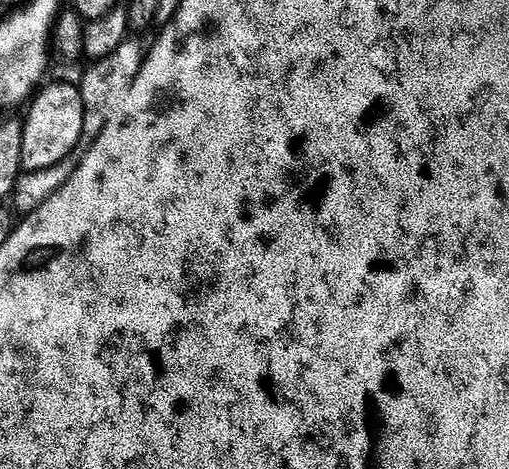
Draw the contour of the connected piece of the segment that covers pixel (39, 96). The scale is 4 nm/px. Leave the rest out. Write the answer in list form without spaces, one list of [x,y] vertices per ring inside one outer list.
[[[75,82],[50,83],[37,90],[27,108],[28,119],[23,120],[22,168],[25,172],[45,173],[50,166],[59,168],[63,159],[77,150],[82,137],[84,107],[81,88]]]

